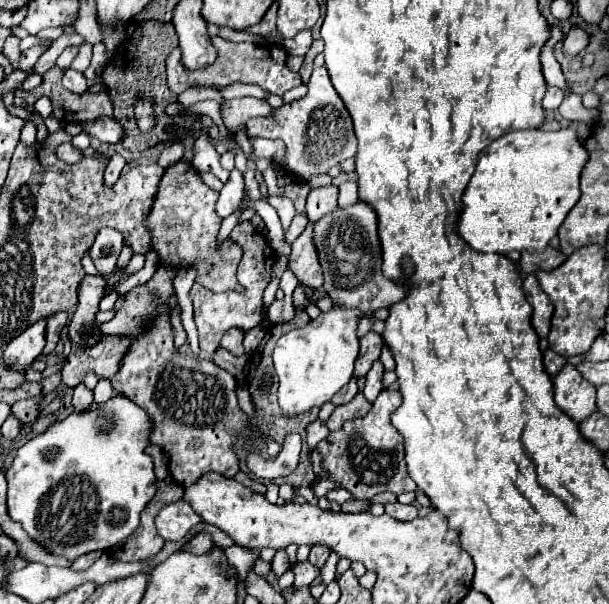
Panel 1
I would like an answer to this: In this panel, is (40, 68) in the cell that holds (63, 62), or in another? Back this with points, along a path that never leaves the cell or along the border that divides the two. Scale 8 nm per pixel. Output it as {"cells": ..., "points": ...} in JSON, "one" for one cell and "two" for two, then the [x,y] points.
{"cells":"two","points":[[56,65],[58,56],[68,46],[77,46],[78,48]]}

